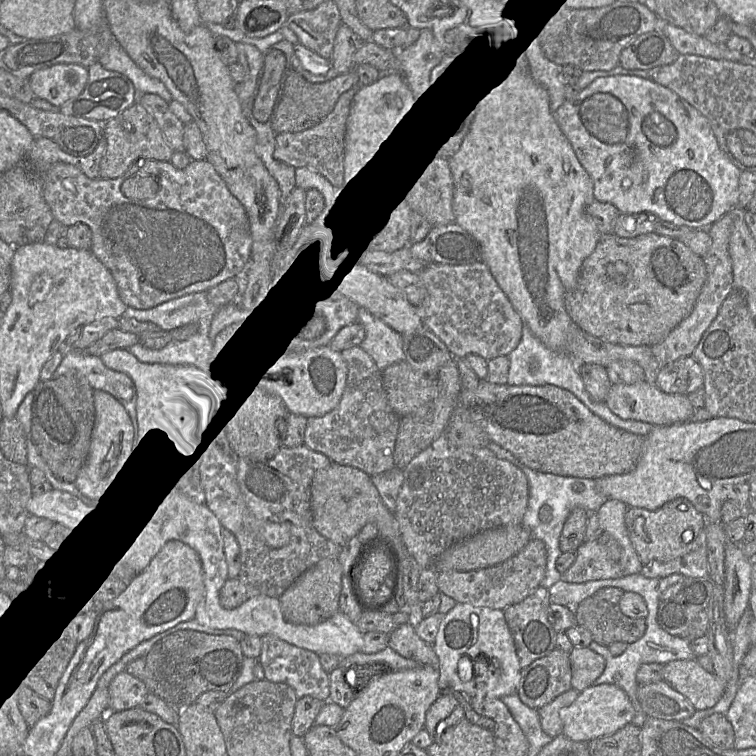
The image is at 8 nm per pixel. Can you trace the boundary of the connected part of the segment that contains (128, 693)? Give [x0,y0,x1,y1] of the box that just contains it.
[109,671,149,711]

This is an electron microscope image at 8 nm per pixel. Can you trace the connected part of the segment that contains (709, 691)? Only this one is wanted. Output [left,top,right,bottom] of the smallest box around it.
[664,660,726,710]

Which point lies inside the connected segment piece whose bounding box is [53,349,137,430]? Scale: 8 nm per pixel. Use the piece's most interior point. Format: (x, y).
(117, 384)

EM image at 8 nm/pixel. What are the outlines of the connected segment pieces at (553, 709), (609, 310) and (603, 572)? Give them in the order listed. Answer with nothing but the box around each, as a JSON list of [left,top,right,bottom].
[[538,689,580,738],[565,233,707,346],[564,540,623,583]]

